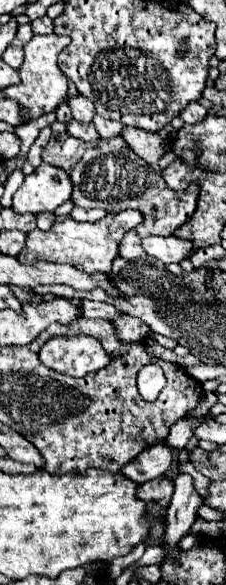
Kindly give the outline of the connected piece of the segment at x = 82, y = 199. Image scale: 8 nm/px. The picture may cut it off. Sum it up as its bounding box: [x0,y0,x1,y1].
[43,134,199,260]

